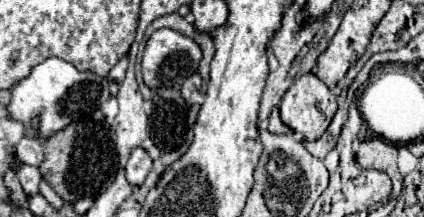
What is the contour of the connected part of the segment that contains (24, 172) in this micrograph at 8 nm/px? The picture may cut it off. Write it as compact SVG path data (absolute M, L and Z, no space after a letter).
M20 166L16 170L16 174L18 174L18 180L20 180L20 184L28 196L38 192L38 184L40 184L42 176L40 176L40 170L36 166Z

